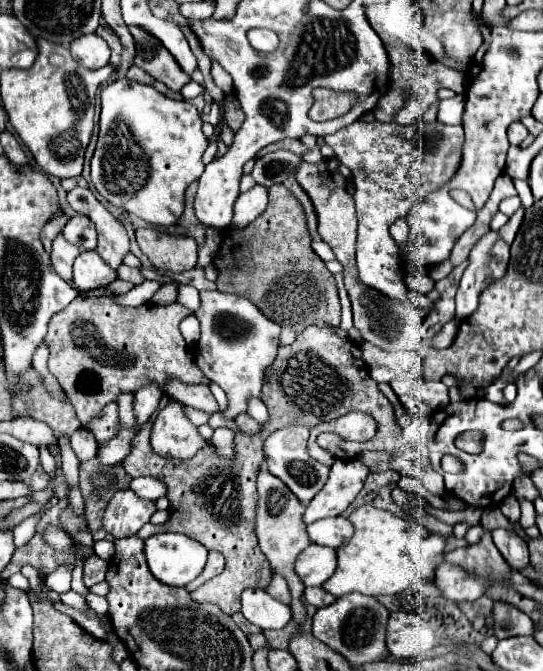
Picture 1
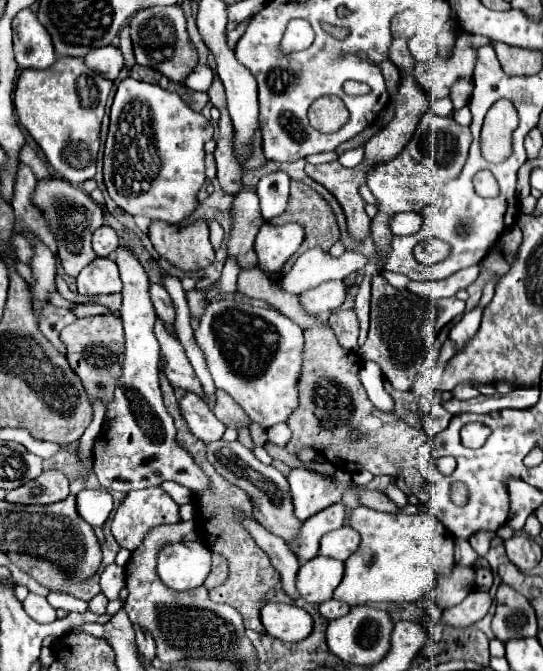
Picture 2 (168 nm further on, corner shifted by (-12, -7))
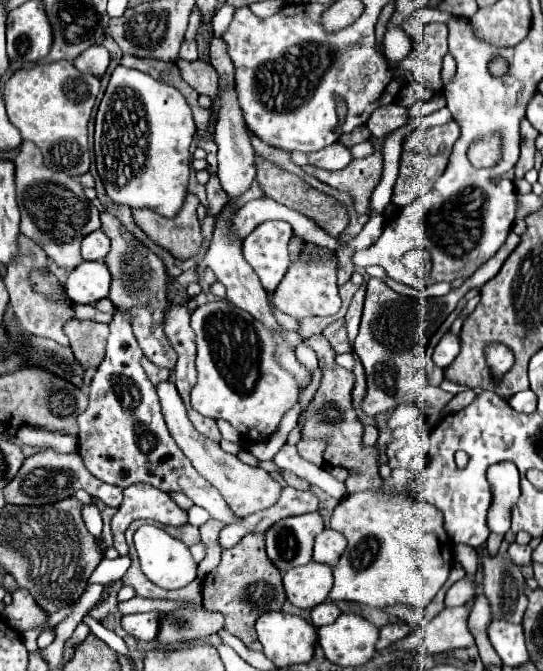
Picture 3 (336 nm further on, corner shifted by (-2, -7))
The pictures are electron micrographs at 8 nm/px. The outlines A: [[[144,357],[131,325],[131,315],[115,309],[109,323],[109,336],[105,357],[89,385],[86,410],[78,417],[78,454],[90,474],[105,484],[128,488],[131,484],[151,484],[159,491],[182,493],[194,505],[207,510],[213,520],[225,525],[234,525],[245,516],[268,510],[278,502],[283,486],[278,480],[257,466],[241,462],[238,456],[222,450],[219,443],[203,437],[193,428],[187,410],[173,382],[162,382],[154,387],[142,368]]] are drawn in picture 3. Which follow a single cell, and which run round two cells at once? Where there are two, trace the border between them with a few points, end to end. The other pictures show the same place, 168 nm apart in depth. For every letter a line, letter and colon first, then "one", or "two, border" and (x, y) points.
A: two, border (156, 387), (161, 414), (171, 437), (190, 464), (242, 519)

